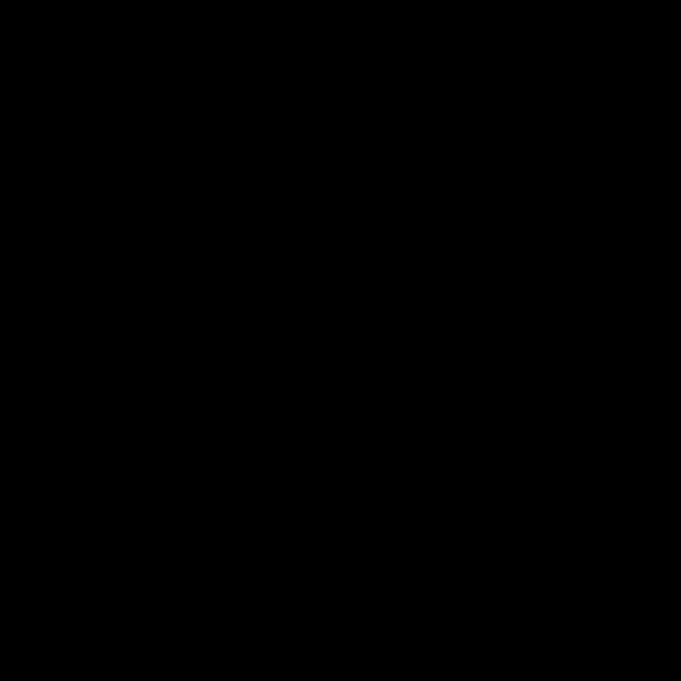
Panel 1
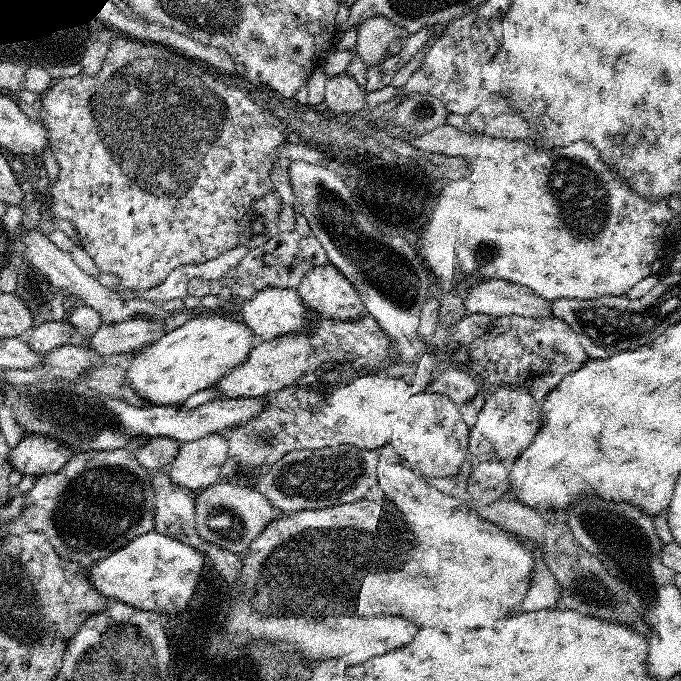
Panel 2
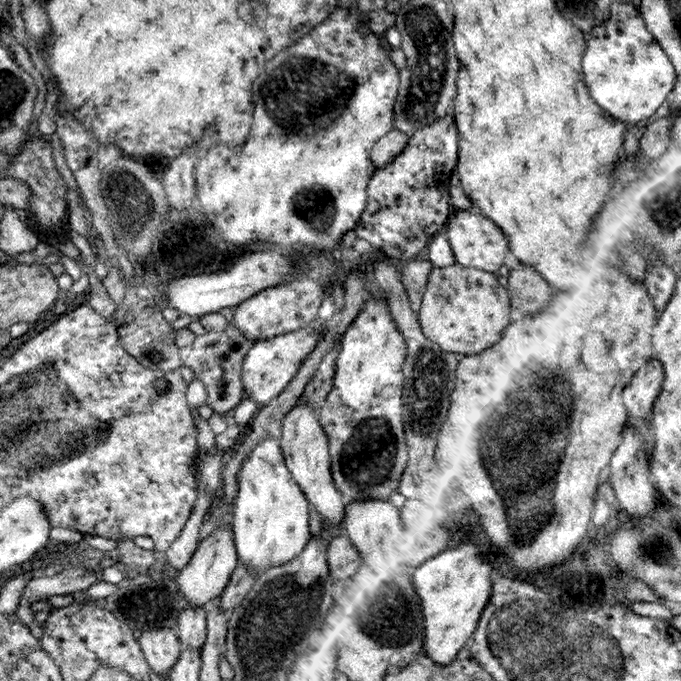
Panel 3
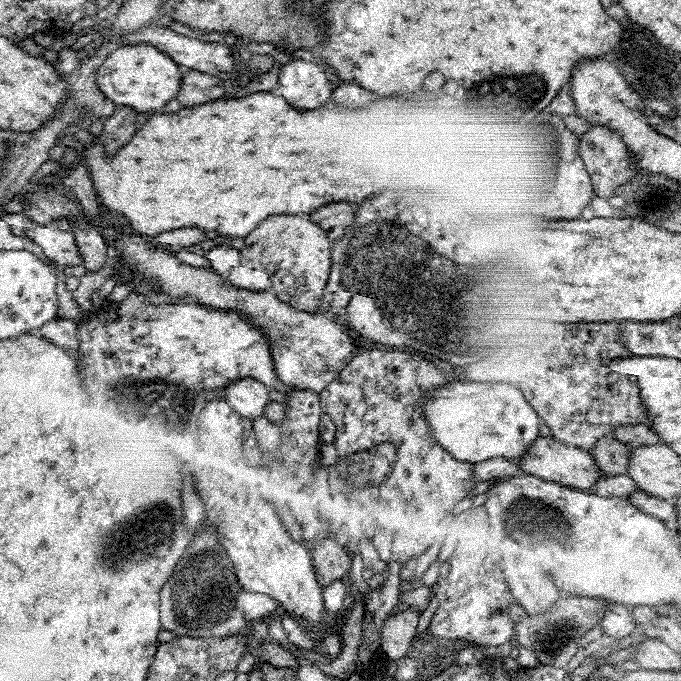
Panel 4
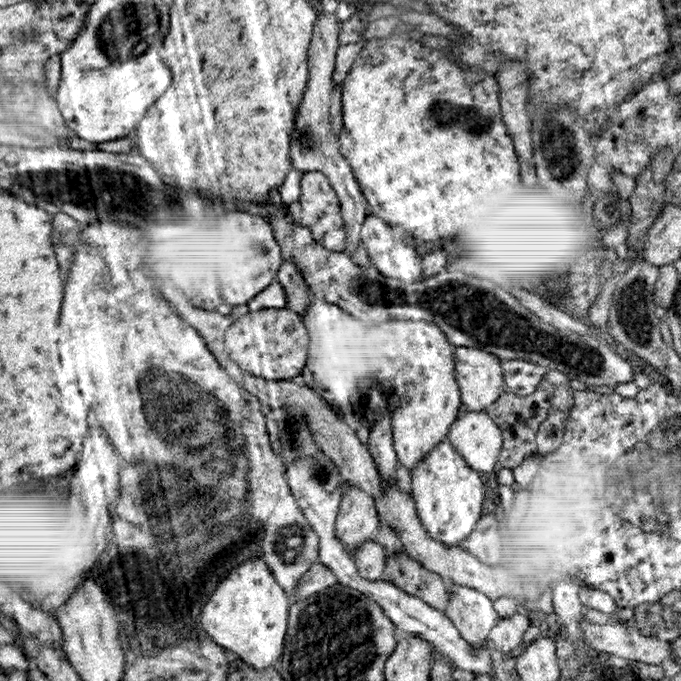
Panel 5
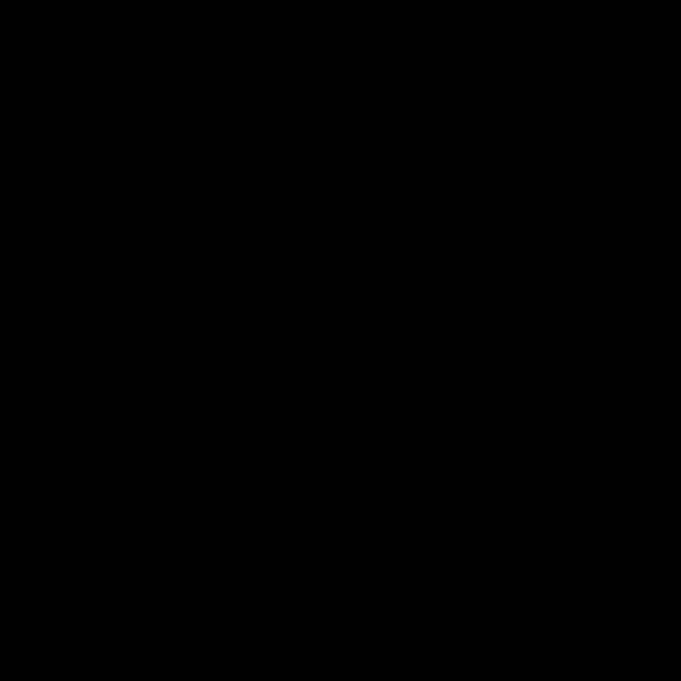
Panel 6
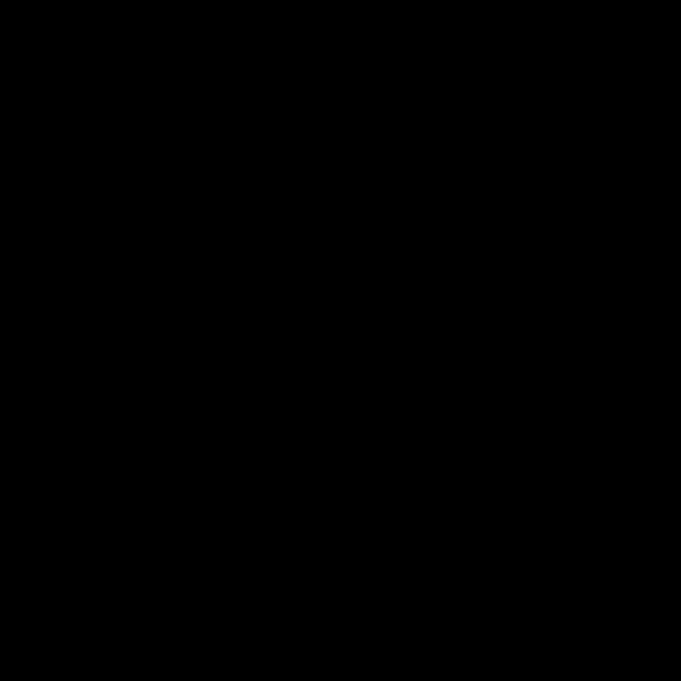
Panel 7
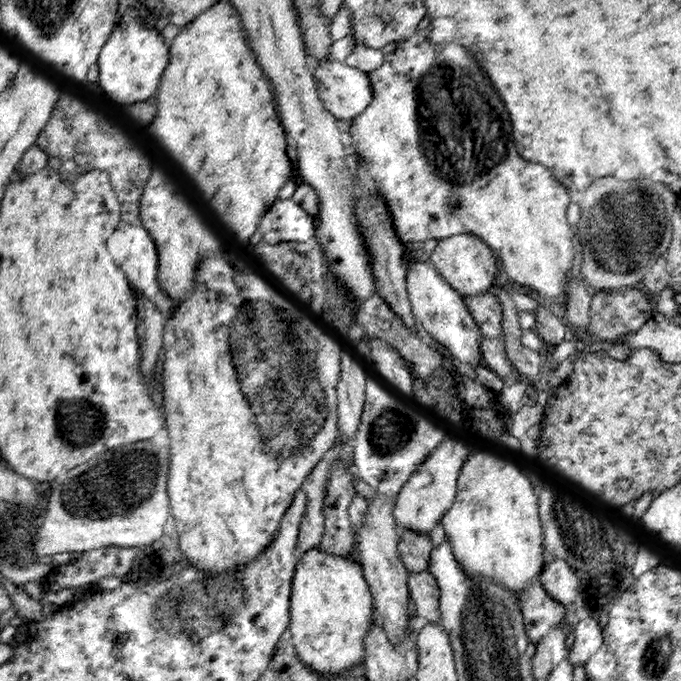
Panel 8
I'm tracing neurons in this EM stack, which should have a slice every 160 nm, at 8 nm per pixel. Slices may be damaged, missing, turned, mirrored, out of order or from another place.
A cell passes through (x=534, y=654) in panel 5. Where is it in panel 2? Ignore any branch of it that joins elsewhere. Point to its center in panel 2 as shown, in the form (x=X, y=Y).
(x=6, y=317)

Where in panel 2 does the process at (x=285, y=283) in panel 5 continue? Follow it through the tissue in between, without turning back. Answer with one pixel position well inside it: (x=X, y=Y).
(x=459, y=388)

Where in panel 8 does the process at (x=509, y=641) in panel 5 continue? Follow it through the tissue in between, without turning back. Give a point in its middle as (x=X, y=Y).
(x=547, y=653)

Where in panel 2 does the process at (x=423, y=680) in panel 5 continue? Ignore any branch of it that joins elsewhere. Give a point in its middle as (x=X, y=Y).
(x=35, y=456)

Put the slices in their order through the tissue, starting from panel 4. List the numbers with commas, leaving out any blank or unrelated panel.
4, 8, 3, 2, 5

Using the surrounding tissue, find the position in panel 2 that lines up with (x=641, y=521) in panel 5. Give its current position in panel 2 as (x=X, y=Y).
(x=130, y=177)

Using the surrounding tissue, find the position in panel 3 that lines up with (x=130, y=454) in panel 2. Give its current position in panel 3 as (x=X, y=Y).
(x=338, y=570)

